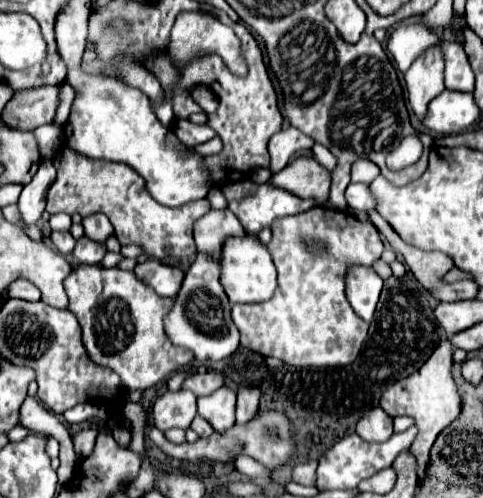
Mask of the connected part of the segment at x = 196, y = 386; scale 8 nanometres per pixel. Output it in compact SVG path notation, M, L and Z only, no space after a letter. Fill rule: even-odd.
M205 372L205 374L193 374L183 382L185 390L191 390L195 396L207 396L213 394L217 388L223 386L223 376L217 372Z

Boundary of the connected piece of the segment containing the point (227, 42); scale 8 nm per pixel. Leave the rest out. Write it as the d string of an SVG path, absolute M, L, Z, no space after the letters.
M181 12L177 16L175 26L171 28L171 34L169 34L167 54L175 66L187 66L193 58L199 58L205 54L219 54L235 74L247 74L247 66L245 66L245 60L241 58L239 38L235 36L235 32L229 26L221 24L215 16L205 12Z

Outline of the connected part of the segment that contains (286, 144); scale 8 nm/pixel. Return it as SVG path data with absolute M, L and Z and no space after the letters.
M293 126L283 128L281 132L275 134L275 142L269 144L271 164L275 168L281 168L291 160L291 156L297 150L305 150L305 148L311 148L311 146L313 146L313 140L309 136L305 136L301 130L293 128Z

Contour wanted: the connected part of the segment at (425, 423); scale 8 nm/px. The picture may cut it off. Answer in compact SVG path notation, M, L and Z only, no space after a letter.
M449 340L441 342L435 352L429 356L429 360L421 366L421 370L413 372L409 378L403 378L403 380L397 380L395 384L387 386L381 394L381 408L391 414L391 416L413 416L415 418L415 426L417 426L417 438L413 440L409 452L415 456L417 460L417 472L419 472L419 480L423 482L427 478L427 466L430 462L430 449L437 438L437 434L449 426L459 410L461 410L461 398L457 394L457 386L453 382L453 376L451 376L451 354L453 354L453 346Z

